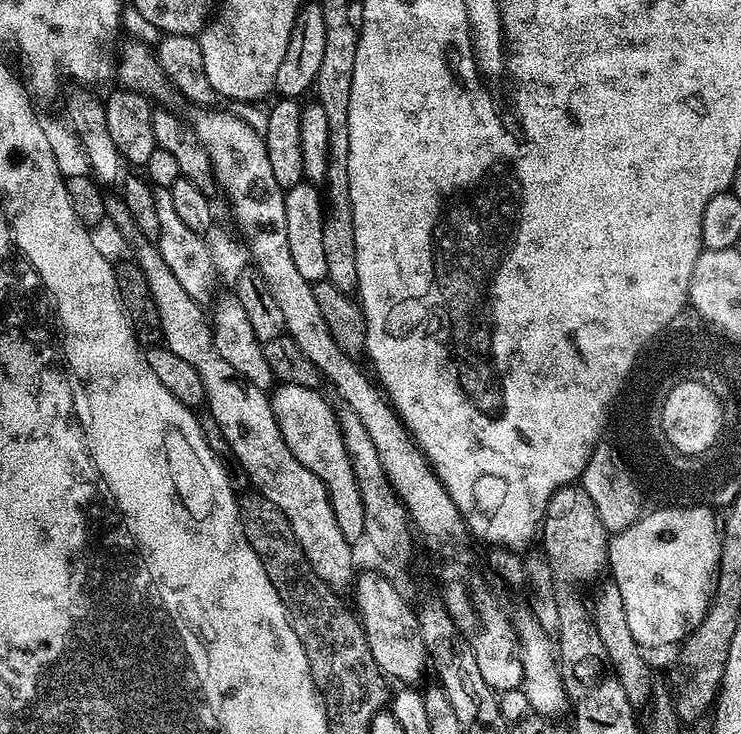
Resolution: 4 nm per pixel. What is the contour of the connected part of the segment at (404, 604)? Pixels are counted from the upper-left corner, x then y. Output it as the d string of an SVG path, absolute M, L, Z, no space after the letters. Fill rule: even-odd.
M357 571L354 576L355 584L354 611L364 627L366 642L370 646L370 654L374 654L374 662L378 662L380 671L393 681L416 682L412 680L418 679L420 671L426 668L426 653L416 617L417 609L406 598L402 598L378 572Z

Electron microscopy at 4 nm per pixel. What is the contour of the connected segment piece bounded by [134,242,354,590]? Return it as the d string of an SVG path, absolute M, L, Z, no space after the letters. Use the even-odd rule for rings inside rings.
M142 242L135 247L134 260L140 265L142 274L146 274L146 282L150 286L150 294L156 303L160 319L160 334L163 347L169 348L178 358L190 362L194 370L202 378L206 395L206 408L218 422L222 434L226 434L226 442L230 442L230 450L234 459L246 470L251 487L260 495L270 498L282 514L290 522L290 530L294 530L294 538L298 538L298 546L302 546L302 554L306 554L306 562L330 587L343 589L343 584L353 579L354 567L351 560L352 544L338 527L338 518L334 518L334 506L330 506L330 498L326 486L294 454L290 454L290 446L282 438L282 430L278 430L278 422L274 418L274 410L268 392L258 390L258 386L250 386L222 354L214 346L212 337L213 325L209 317L204 317L205 309L178 283L178 278L170 271L170 266L162 258L155 243Z

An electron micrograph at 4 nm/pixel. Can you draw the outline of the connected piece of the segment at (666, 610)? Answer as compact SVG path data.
M661 512L654 518L636 523L636 528L626 526L609 539L606 568L622 593L630 634L634 634L641 648L651 650L679 645L695 630L698 622L702 622L716 584L720 534L721 529L714 530L712 518L703 512Z

